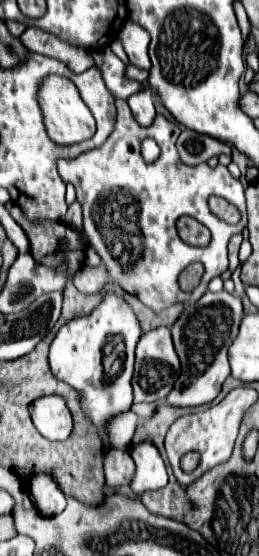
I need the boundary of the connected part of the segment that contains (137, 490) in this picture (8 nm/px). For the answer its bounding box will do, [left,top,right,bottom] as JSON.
[130,440,168,494]

